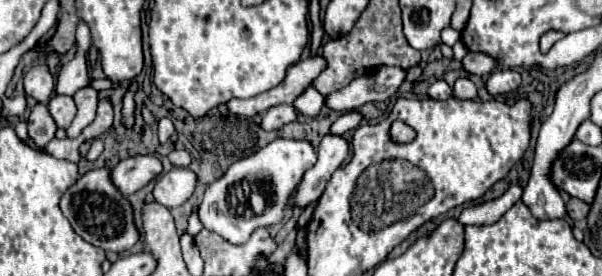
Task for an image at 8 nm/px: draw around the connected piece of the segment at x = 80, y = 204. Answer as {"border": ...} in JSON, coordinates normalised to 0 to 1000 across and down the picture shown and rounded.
{"border":[[[161,609],[148,616],[131,652],[105,703],[101,717],[101,761],[118,804],[121,833],[154,891],[171,899],[174,913],[204,913],[214,906],[231,848],[221,812],[221,761],[211,717],[184,667],[181,616],[178,609]]]}

